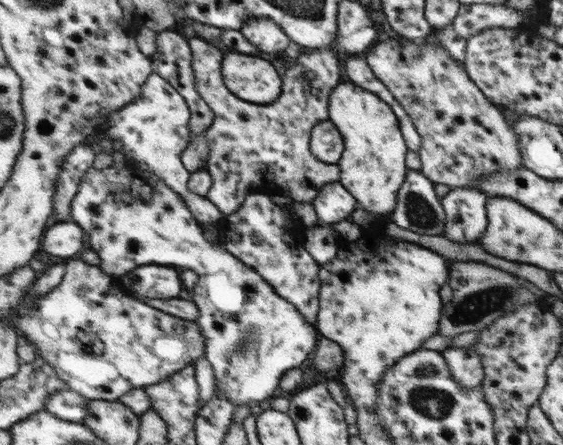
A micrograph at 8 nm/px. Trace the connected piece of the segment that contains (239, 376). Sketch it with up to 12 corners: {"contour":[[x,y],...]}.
{"contour":[[91,168],[106,274],[191,269],[205,358],[262,408],[321,337],[154,172]]}

